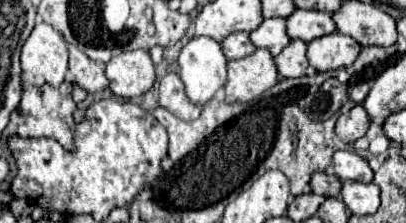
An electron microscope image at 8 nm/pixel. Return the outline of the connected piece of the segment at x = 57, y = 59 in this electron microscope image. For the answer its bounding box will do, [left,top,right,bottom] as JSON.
[21,19,67,87]

